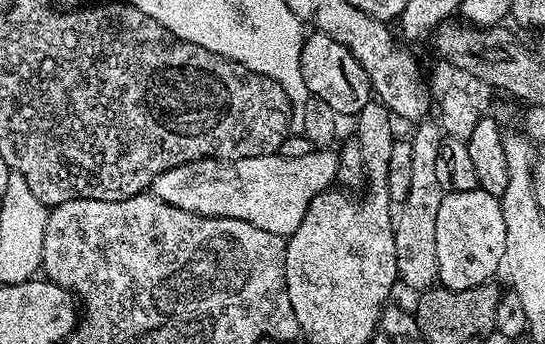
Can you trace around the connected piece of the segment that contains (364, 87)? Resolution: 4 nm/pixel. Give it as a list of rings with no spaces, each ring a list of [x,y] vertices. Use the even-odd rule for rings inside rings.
[[[317,32],[305,35],[300,52],[300,72],[311,95],[324,100],[324,104],[330,105],[332,112],[340,116],[357,116],[372,101],[368,72],[364,72],[360,60],[356,60],[340,40],[332,40],[332,36]]]

